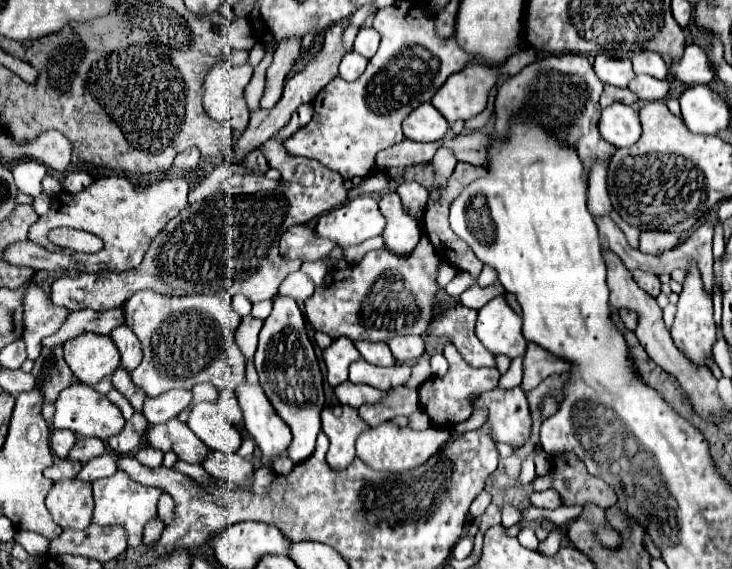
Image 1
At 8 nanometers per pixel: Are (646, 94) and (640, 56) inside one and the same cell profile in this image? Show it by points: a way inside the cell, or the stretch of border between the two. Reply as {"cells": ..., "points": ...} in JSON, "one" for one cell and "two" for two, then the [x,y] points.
{"cells":"two","points":[[636,75],[647,74],[657,79],[669,79]]}

